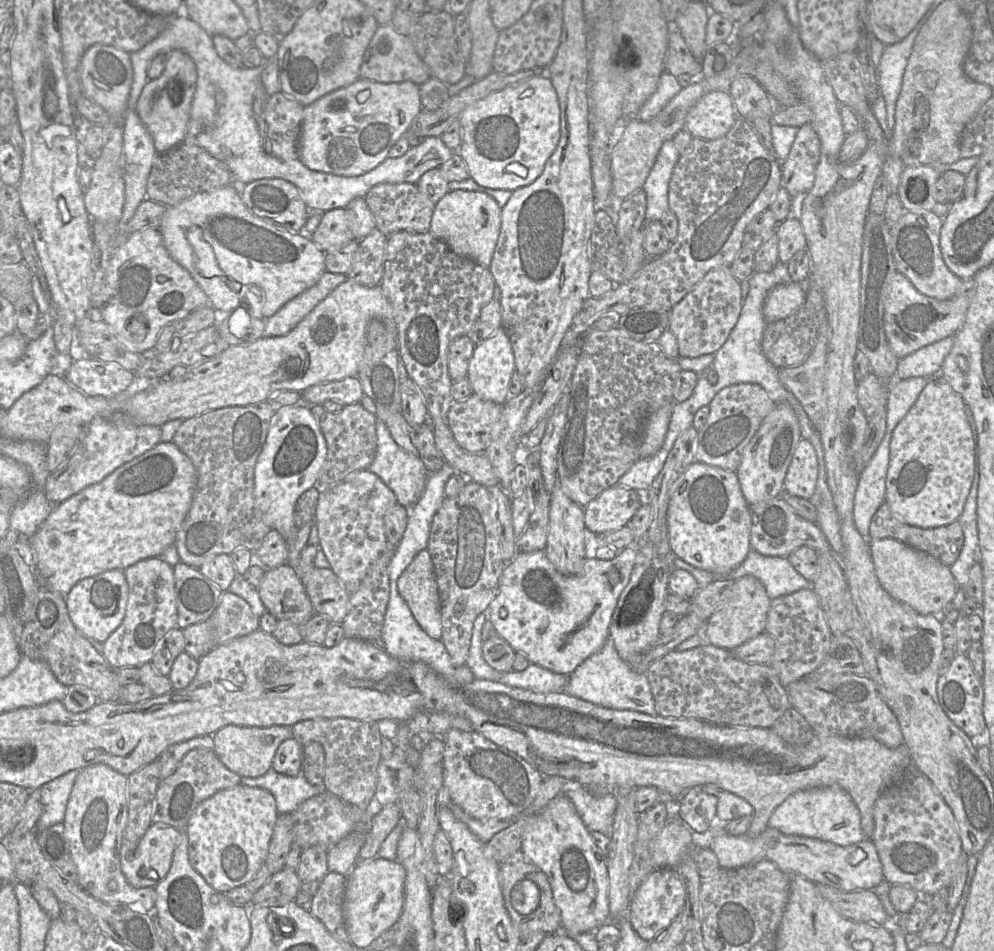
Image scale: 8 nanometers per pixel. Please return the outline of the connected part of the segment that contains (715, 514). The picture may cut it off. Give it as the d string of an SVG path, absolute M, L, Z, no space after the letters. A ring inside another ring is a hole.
M694 461L678 480L667 511L672 553L688 564L725 576L740 565L752 549L751 515L737 473Z

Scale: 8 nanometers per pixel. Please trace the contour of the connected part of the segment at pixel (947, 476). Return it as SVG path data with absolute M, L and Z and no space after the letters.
M936 375L895 427L890 442L886 503L902 522L920 528L937 528L959 520L962 515L974 480L976 460L976 435L971 430L967 410L962 397L942 376Z

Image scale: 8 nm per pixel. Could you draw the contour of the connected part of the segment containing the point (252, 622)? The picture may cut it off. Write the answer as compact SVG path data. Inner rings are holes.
M228 590L222 591L216 610L206 620L182 629L185 652L199 660L215 647L259 630L259 619L260 617L252 612L249 604L243 598Z

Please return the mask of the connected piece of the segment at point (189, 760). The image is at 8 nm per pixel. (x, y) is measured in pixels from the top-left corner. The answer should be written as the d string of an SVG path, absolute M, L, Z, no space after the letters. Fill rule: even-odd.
M192 749L184 755L172 775L160 780L154 800L152 822L186 830L188 820L201 802L220 790L240 784L240 781L241 776L229 770L214 750Z

